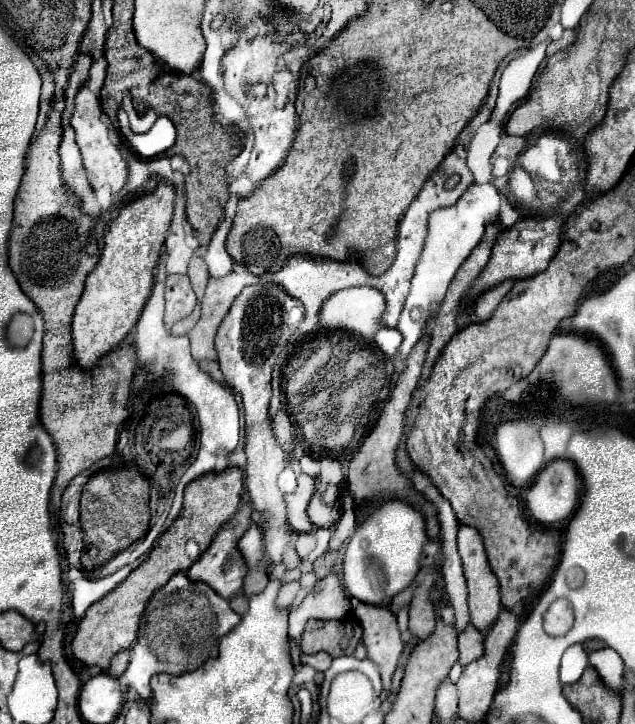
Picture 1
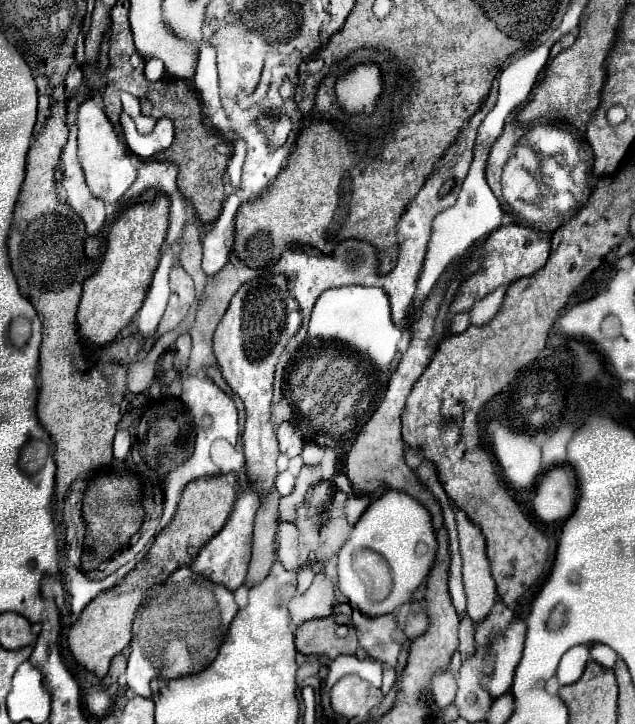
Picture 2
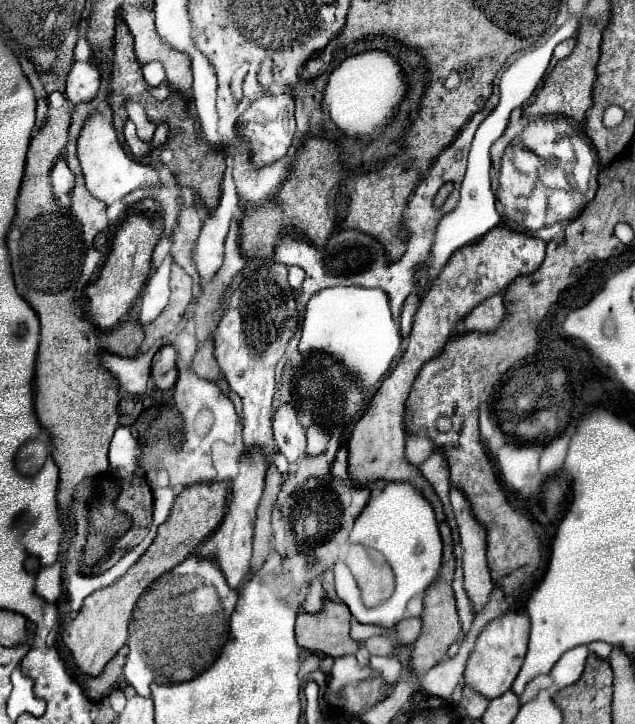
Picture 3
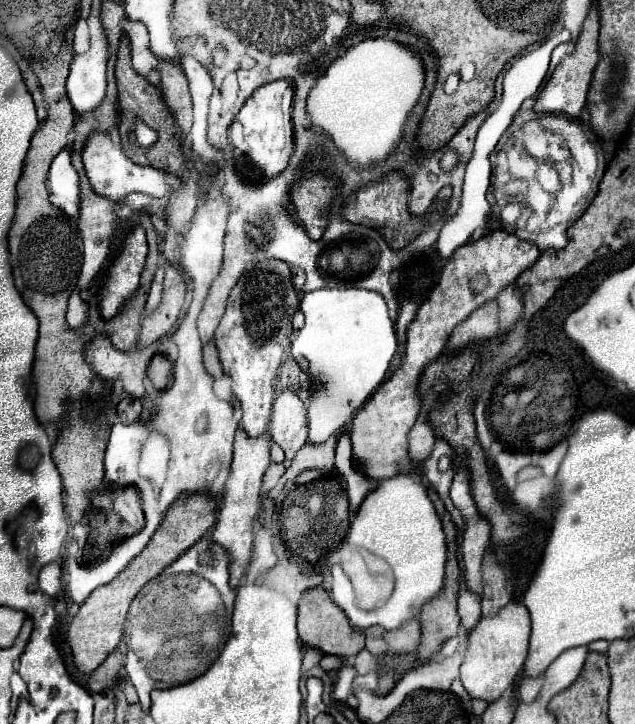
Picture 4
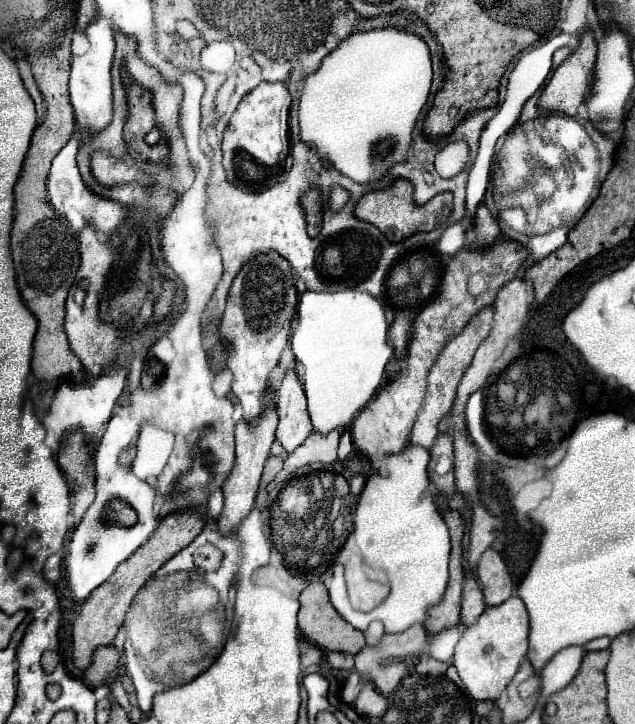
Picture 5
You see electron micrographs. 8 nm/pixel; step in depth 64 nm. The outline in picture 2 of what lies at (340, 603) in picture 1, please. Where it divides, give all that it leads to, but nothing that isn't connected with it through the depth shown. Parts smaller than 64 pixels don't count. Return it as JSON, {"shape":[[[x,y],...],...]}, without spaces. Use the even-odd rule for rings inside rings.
{"shape":[[[316,574],[312,586],[304,594],[300,594],[288,602],[292,628],[296,630],[306,620],[332,614],[332,608],[338,604],[336,596],[334,596],[334,588],[336,586],[332,580],[328,580],[324,574]]]}

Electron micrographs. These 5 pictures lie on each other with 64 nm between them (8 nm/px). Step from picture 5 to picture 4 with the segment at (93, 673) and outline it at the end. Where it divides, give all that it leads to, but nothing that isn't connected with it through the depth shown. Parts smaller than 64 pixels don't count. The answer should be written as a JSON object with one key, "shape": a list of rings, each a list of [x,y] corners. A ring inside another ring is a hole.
{"shape":[[[116,650],[114,654],[110,654],[106,658],[106,662],[94,674],[86,676],[86,688],[90,690],[90,694],[106,692],[114,684],[114,680],[118,678],[122,664],[124,664],[124,656],[120,650]]]}

